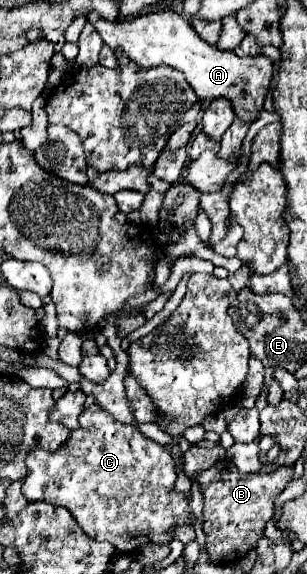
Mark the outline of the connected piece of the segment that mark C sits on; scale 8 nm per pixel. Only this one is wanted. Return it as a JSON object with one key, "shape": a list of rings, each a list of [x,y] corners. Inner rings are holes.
{"shape":[[[91,405],[79,415],[79,429],[71,431],[69,439],[57,451],[33,447],[25,457],[25,465],[27,477],[23,479],[23,495],[27,501],[47,501],[67,507],[89,537],[109,541],[121,553],[137,551],[145,543],[169,543],[165,535],[169,527],[193,521],[189,497],[173,489],[177,473],[171,451],[147,439],[135,427],[115,421],[99,405]]]}

